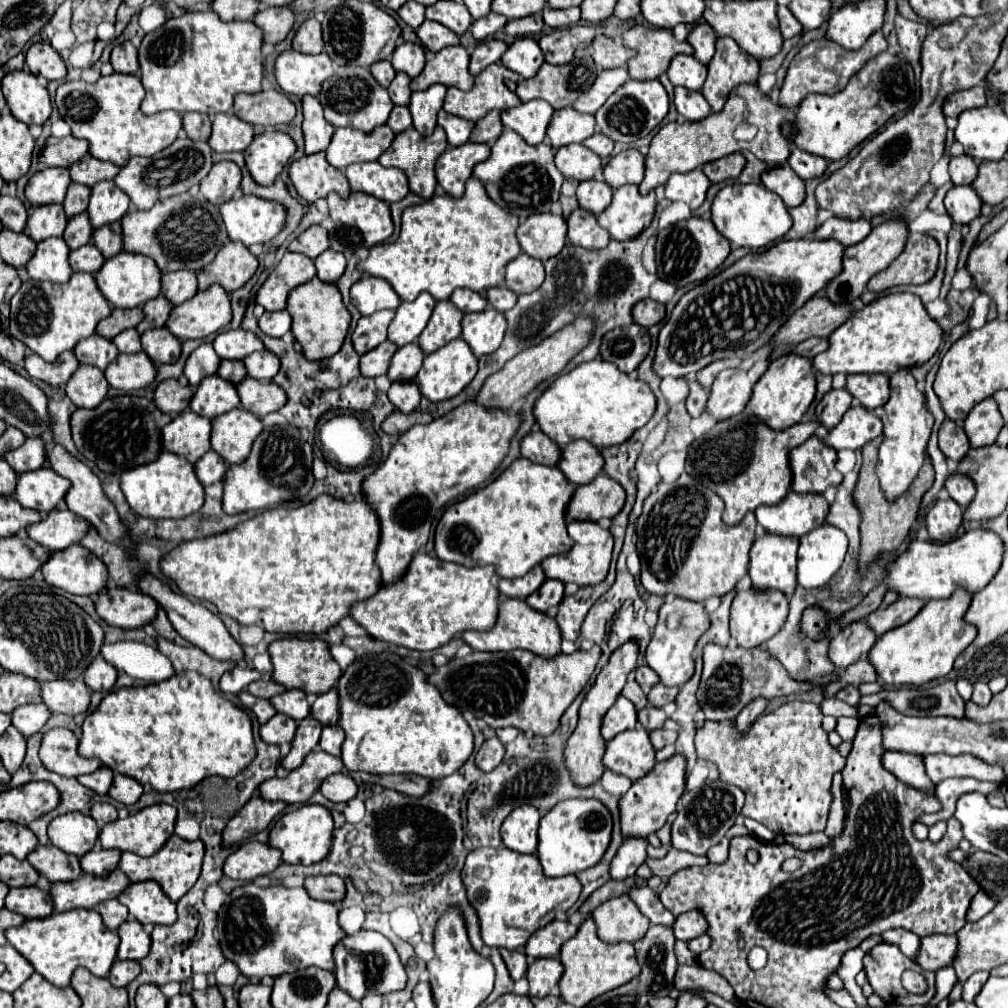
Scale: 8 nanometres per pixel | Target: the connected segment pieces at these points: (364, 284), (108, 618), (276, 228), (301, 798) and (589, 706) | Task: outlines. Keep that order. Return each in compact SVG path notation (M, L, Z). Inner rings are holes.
M364 276L350 288L350 302L362 316L370 316L378 310L396 310L400 306L400 298L392 290L392 286L384 278Z
M106 588L96 596L96 612L110 626L134 630L154 622L158 604L156 600L140 592L132 592L126 588L110 592L110 588Z
M234 196L220 206L220 214L230 240L246 246L270 242L286 226L286 208L258 196Z
M316 748L304 760L304 764L292 770L286 778L266 780L258 792L264 800L282 800L286 804L304 804L330 774L342 772L342 760Z
M626 642L624 646L620 646L610 662L602 668L602 672L598 674L596 682L592 684L592 688L588 690L582 706L580 706L580 720L578 726L574 730L574 734L570 736L564 756L566 756L566 766L572 774L572 780L578 786L590 786L596 780L600 780L602 772L604 772L604 764L602 764L602 756L606 750L606 742L600 734L600 724L602 724L602 716L608 712L608 708L616 702L616 698L620 696L624 684L626 684L626 676L636 668L636 654L638 654L638 646L634 642Z

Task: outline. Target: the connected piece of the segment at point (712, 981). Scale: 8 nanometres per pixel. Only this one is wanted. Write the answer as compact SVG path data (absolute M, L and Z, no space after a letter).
M700 964L678 966L674 982L676 982L674 988L680 990L680 992L684 992L684 990L708 990L708 992L722 996L727 1001L735 997L732 986L728 984L724 977L702 968Z

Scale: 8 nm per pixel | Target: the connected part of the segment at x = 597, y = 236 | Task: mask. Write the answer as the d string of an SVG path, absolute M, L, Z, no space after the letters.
M578 208L568 216L568 240L580 248L600 250L610 242L610 234L596 222L594 214Z

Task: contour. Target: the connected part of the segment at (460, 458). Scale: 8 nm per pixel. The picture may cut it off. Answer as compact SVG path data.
M468 400L460 404L458 408L454 408L452 412L432 420L426 426L410 428L406 434L402 434L394 442L388 460L362 484L364 498L376 510L380 518L380 526L382 526L382 538L380 538L380 546L376 552L376 564L382 570L384 584L392 584L394 580L400 580L406 574L406 568L410 566L410 560L414 558L414 554L426 546L436 510L456 500L458 496L466 494L468 490L478 488L494 474L494 470L506 458L510 450L510 442L514 434L518 432L520 424L522 424L522 414L518 410L490 408L490 406L478 404L476 400Z

